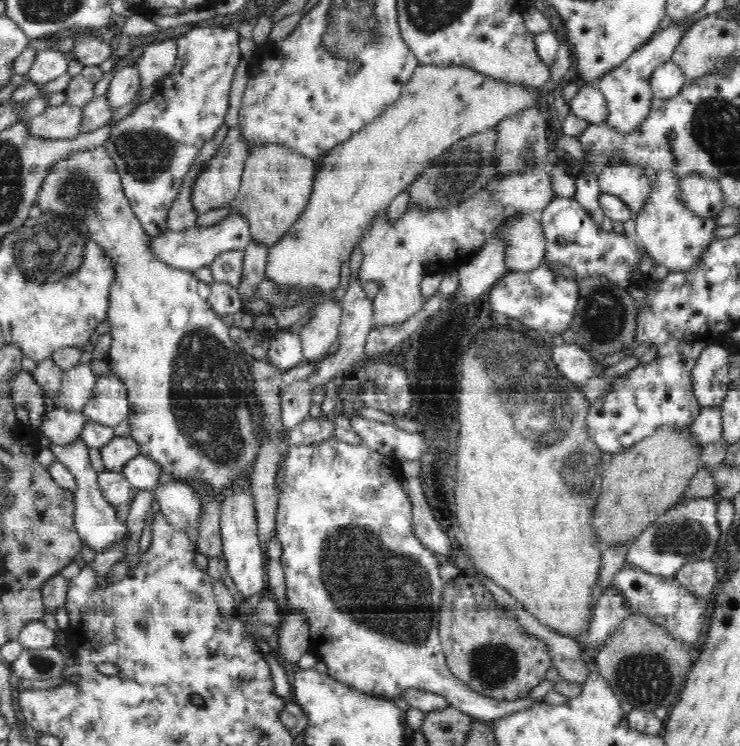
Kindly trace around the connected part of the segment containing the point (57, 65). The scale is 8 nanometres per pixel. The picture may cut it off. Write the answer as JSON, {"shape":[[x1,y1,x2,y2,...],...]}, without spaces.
{"shape":[[57,50,37,51,33,59,27,74,32,82,39,84,56,80,58,76,66,74,70,61,65,52]]}

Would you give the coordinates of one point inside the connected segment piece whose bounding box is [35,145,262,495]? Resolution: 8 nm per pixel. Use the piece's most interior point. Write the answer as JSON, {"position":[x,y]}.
{"position":[189,414]}

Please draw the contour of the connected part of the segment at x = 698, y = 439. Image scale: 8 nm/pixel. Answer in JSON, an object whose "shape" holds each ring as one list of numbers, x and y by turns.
{"shape":[[710,405,699,410,699,416,695,418,690,427,693,442,703,449,708,444,718,442,722,433,721,406]]}

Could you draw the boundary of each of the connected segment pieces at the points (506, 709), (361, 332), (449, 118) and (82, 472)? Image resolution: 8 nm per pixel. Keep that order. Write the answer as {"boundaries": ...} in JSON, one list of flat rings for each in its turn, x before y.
{"boundaries":[[[329,439,324,442,318,442,316,444,302,444,300,446,292,445,289,447,289,453,288,456,285,458,285,467,284,467,284,476,282,477,282,484,279,486,279,495,278,495,278,506,276,511,276,536,278,537,278,540,281,544,281,555,280,555,280,562,281,567,284,571,284,578,286,583,286,612,294,612,294,613,300,613,303,614,308,621,308,626,310,629,310,635,311,635,311,644,309,646,308,652,312,652,314,655,316,655,319,658,319,661,324,663,326,667,328,667,328,675,331,678,334,678,338,682,342,682,346,686,350,686,353,689,356,689,360,692,368,693,371,696,377,696,380,698,388,698,388,699,398,699,400,694,404,690,408,690,410,688,418,688,423,691,430,691,436,694,440,694,450,705,450,707,456,708,457,710,460,710,461,712,464,712,465,714,468,714,470,717,480,721,480,722,486,722,490,723,492,721,503,721,504,718,508,718,508,714,514,714,515,712,518,712,518,710,530,710,532,706,536,706,539,704,540,701,544,702,544,700,534,700,528,698,526,701,522,699,518,700,512,700,512,702,508,701,502,701,497,702,496,700,492,700,490,698,486,698,484,696,481,696,480,694,476,693,476,691,472,691,470,687,465,686,464,684,460,683,458,681,458,678,452,674,452,672,449,670,444,654,441,650,441,640,439,638,439,610,440,610,440,603,441,598,443,595,443,586,445,585,445,582,440,577,440,572,438,571,438,568,440,568,441,563,438,562,436,559,436,556,434,556,435,552,432,552,431,550,428,550,419,540,419,538,416,536,415,530,414,530,414,523,412,522,412,503,410,503,410,497,406,495,406,491,404,491,404,487,402,486,403,481,405,480,404,474,402,473,402,466,400,466,401,461,390,457,388,455,380,454,372,449,370,447,362,444,358,446,352,446,350,444,347,444,346,442,341,442,340,440]],[[352,260,351,278,347,288,347,292,342,299,343,313,341,316,341,324,339,326,340,348,333,355,325,356,316,364,316,370,308,376,307,381,313,386,313,392,322,390,322,387,328,383,331,378,339,377,342,374,353,375,353,368,357,367,360,362,364,361,364,348,367,343,369,332,373,327,373,301,368,298,364,287,358,279,358,269,360,263,358,260]],[[419,64,396,102,343,144,337,144,328,154,328,158,323,159,324,166,316,169,308,207,288,230,287,236,280,238,269,249,265,276,276,280,278,284,284,284,284,288,302,288,302,284,314,284,326,290,338,287,339,282,334,282,334,276,340,278,340,264,350,256,354,244,360,240,360,232,365,230,366,234,372,228,372,222,380,218,379,214,388,210,392,200,408,186,412,186,420,178,420,174,424,174,428,166,432,166,436,158,440,158,457,140,495,127,498,121,503,121,521,110,535,107,536,104,536,89,504,84,504,81,492,80,462,65,438,67]],[[79,438,70,445,50,444,52,453,55,457,72,472,75,476,76,488,74,493,75,498,75,529,79,534,80,540,86,544,88,548,92,548,96,553,106,548,112,548,116,544,120,544,125,540,128,532,126,521,120,520,116,514,114,505,104,500,104,495,100,491,98,485,97,474,99,473,95,468,92,468,91,458,89,457,88,446]]]}

